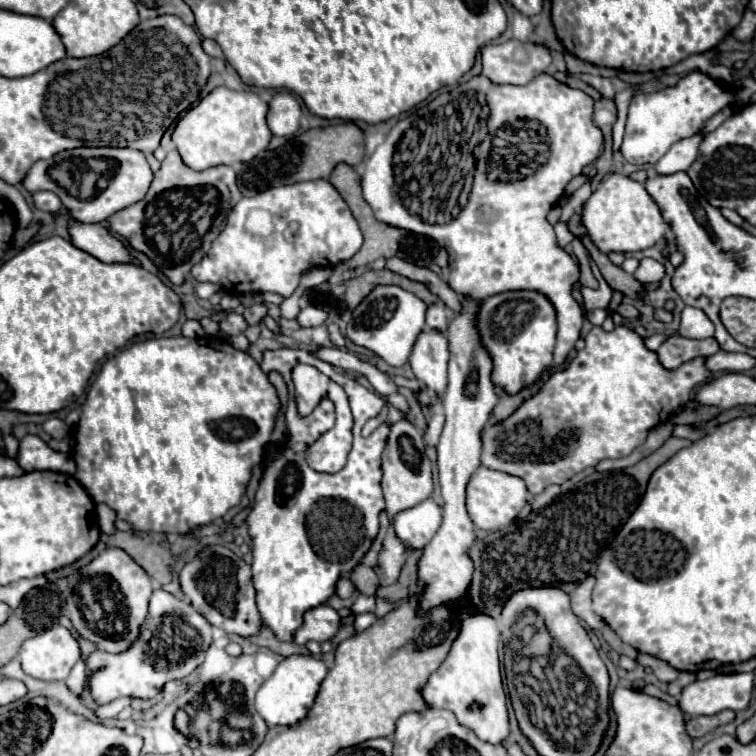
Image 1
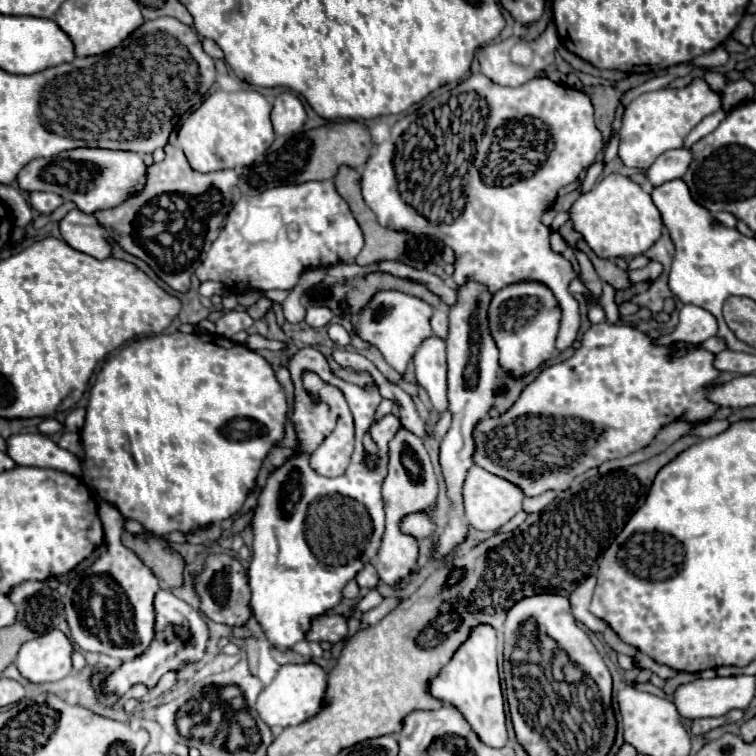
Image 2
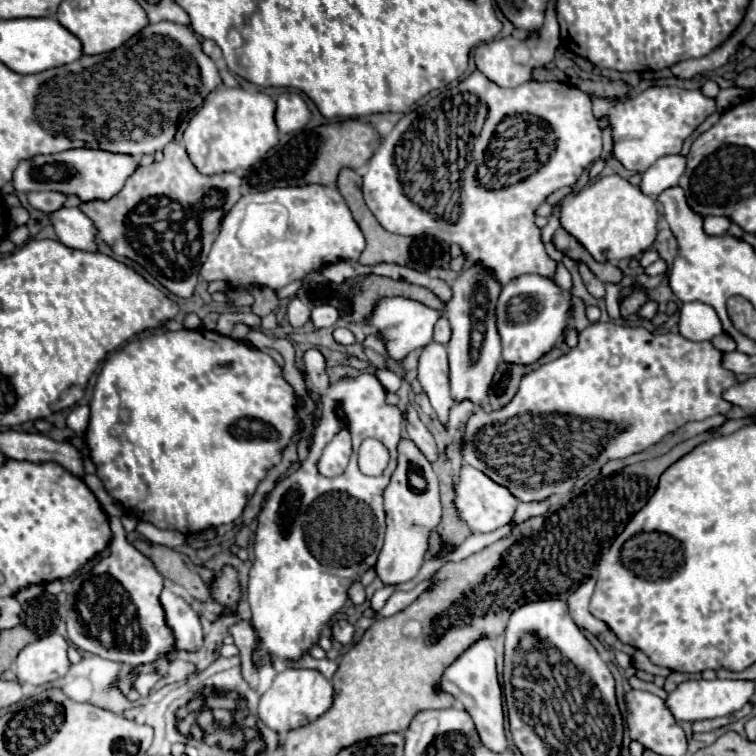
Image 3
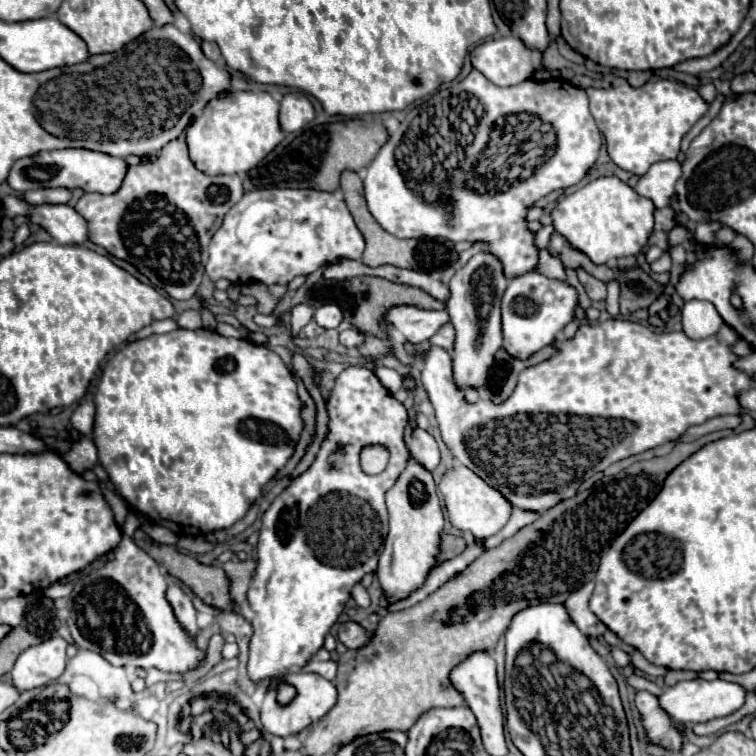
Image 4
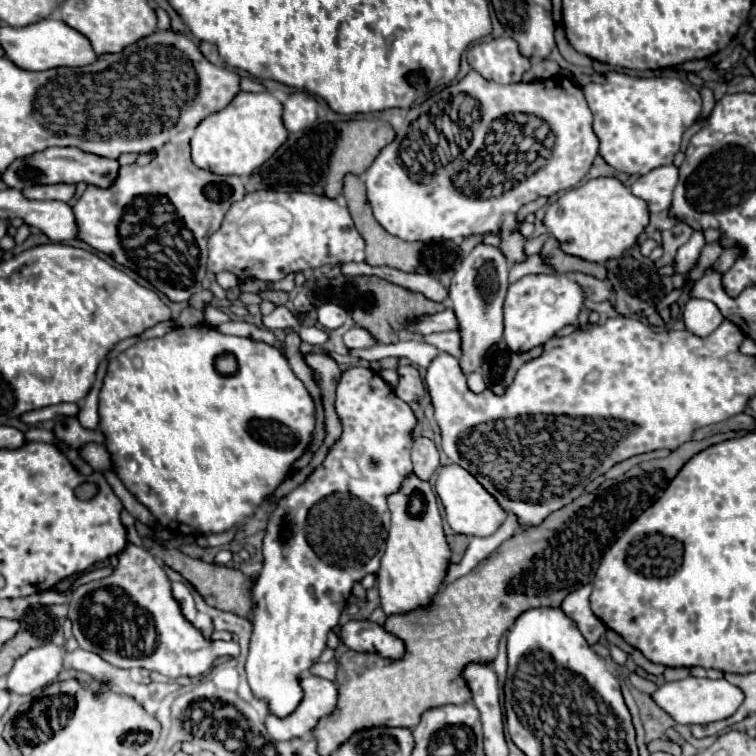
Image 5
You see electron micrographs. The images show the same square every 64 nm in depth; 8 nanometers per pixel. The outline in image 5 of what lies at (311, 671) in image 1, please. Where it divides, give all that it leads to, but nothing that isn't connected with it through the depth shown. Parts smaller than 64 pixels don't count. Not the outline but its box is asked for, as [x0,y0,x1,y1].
[266,674,338,740]

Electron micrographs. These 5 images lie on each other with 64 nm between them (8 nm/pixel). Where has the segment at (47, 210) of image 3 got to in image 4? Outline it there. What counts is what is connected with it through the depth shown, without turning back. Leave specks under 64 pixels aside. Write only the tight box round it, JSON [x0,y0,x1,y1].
[25,188,72,205]

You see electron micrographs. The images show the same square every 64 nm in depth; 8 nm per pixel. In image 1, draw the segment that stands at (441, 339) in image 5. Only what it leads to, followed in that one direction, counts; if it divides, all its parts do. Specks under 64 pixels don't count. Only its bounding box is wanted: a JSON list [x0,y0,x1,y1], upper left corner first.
[426,304,446,330]

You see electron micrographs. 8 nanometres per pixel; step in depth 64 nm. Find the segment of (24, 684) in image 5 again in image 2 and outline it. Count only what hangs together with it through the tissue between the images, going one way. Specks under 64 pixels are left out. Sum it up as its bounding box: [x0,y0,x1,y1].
[16,630,74,682]

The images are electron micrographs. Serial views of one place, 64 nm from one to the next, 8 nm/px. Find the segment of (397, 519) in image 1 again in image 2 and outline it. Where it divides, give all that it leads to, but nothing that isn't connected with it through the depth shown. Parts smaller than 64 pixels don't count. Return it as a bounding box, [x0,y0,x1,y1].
[400,512,436,540]

